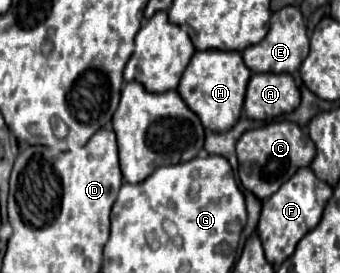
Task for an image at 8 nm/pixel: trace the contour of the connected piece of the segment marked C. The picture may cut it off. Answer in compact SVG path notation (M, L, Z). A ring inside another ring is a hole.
M272 121L258 129L250 129L236 143L240 183L258 199L268 199L284 181L288 181L288 177L292 177L298 169L308 167L314 153L316 149L312 139L292 121Z

